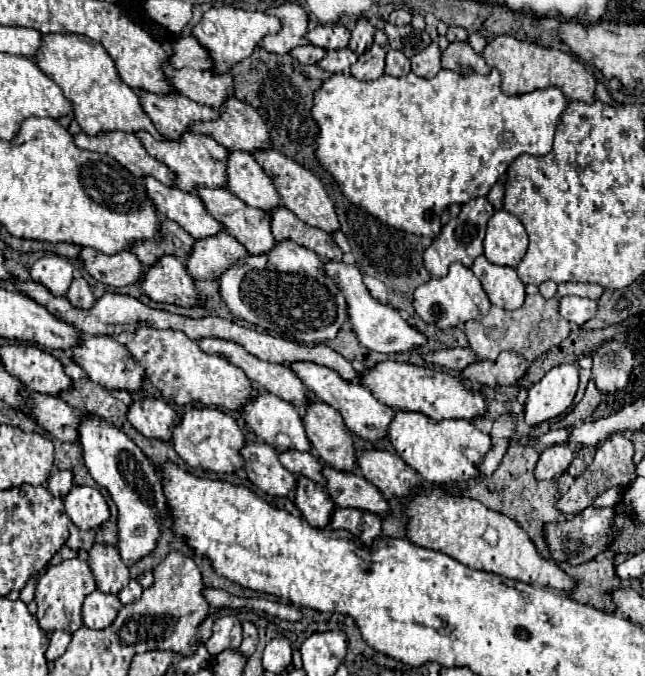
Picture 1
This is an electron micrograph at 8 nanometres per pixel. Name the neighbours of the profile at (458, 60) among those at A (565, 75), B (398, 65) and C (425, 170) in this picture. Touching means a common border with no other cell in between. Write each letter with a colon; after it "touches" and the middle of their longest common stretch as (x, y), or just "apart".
A: touches (485, 61)
B: apart
C: touches (466, 74)

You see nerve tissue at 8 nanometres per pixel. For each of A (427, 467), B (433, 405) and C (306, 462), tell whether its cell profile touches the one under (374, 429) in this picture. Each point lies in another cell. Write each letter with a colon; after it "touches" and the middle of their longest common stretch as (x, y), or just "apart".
A: touches (389, 423)
B: touches (375, 396)
C: apart

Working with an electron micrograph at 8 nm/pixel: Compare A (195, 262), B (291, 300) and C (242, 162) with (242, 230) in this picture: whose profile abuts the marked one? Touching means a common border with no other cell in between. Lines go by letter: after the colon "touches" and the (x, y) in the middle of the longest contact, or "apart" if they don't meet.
A: touches (237, 241)
B: touches (263, 253)
C: touches (244, 201)

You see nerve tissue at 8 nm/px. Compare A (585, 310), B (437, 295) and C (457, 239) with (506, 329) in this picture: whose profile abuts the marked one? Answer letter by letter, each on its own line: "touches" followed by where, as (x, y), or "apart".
A: touches (561, 315)
B: touches (477, 319)
C: apart

